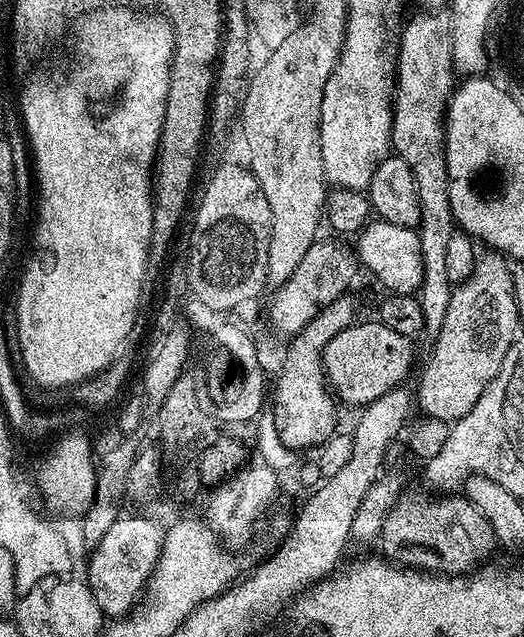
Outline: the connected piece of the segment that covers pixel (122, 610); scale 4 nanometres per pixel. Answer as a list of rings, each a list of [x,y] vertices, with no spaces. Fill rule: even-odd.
[[[119,516],[104,533],[100,544],[89,551],[84,578],[89,582],[90,591],[96,596],[96,604],[100,604],[107,619],[122,618],[138,605],[158,563],[163,533],[163,527],[149,516]]]

